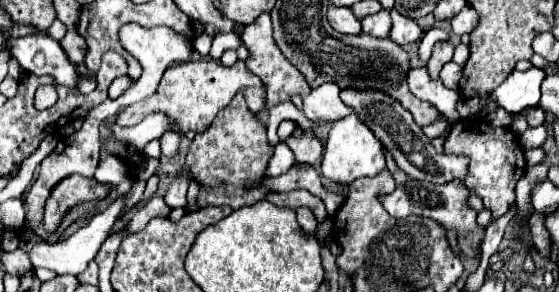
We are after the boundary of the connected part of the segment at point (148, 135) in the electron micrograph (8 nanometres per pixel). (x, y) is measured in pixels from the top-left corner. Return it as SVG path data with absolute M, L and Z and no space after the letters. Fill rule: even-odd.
M149 114L143 122L139 122L137 126L131 126L131 128L123 128L123 126L119 126L115 122L111 122L111 124L107 122L107 128L117 140L123 140L125 144L129 144L137 152L143 152L145 146L151 140L161 138L163 132L177 130L175 124L165 114Z

